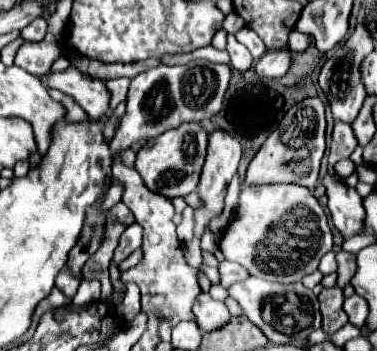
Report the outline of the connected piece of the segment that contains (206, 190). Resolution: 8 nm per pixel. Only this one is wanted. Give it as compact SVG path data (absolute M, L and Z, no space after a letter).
M214 129L210 133L210 137L208 137L208 157L206 157L202 177L200 177L200 185L198 185L198 193L200 193L200 199L202 199L204 207L195 210L194 238L184 247L184 256L188 264L193 268L199 268L203 262L200 240L202 233L204 233L204 227L208 225L208 221L212 217L216 217L222 211L224 195L226 195L226 189L228 189L228 183L232 181L232 177L238 171L240 157L242 157L242 147L240 147L240 141L234 135L230 135L224 129Z

